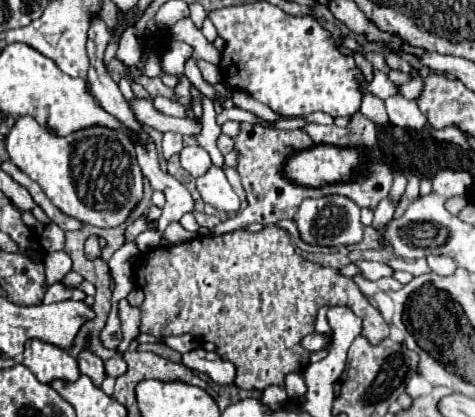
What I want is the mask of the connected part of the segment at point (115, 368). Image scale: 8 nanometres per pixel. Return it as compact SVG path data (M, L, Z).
M116 355L116 357L108 359L108 361L104 361L104 369L106 369L106 375L120 377L126 371L126 363L124 363L124 359L120 355Z

